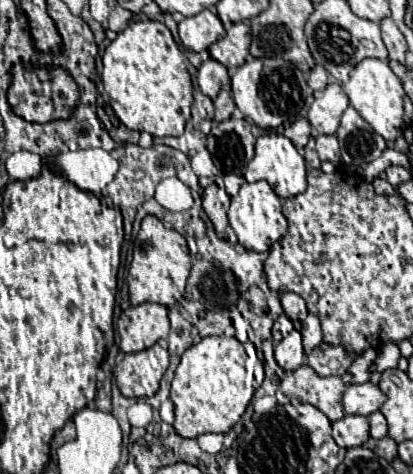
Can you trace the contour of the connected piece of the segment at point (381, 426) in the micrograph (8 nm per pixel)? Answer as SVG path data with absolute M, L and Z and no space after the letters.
M373 412L369 416L369 424L371 424L371 436L373 438L383 438L387 436L387 420L381 412Z

